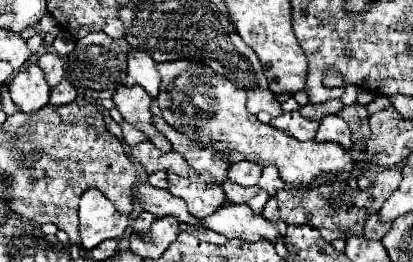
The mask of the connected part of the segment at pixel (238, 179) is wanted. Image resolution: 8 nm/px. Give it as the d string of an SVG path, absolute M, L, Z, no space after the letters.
M240 161L228 167L228 179L238 185L256 185L260 179L260 173L262 173L262 167L258 167L258 163Z

